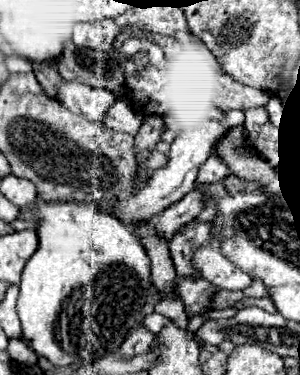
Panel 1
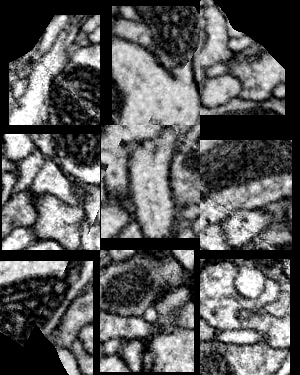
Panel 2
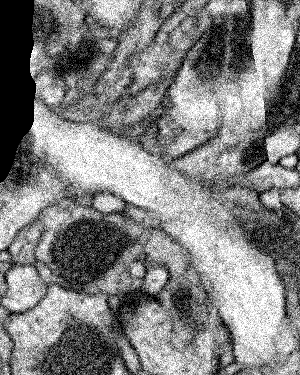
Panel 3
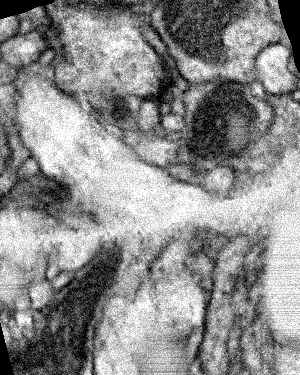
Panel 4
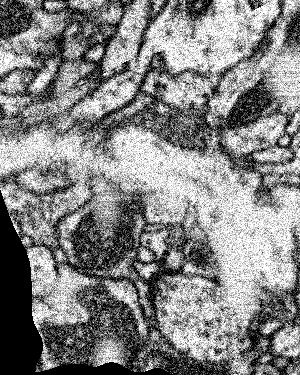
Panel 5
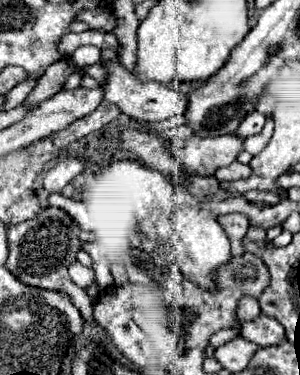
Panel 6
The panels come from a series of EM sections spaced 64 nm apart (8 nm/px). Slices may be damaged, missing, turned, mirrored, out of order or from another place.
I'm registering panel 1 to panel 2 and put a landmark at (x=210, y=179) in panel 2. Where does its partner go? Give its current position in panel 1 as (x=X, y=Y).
(x=83, y=165)

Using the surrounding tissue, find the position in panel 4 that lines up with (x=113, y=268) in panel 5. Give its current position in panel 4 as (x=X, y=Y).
(x=205, y=88)

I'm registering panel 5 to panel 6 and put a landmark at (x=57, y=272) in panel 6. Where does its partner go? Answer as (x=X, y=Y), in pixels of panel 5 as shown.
(x=116, y=265)

